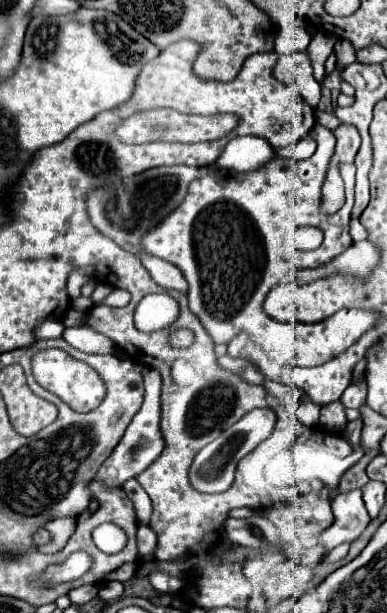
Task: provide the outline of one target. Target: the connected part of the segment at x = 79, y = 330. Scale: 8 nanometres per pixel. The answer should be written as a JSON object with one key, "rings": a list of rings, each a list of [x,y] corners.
{"rings":[[[86,325],[66,329],[62,339],[68,345],[72,345],[84,353],[114,353],[116,351],[116,345],[108,337],[96,333],[94,329],[88,329]]]}

